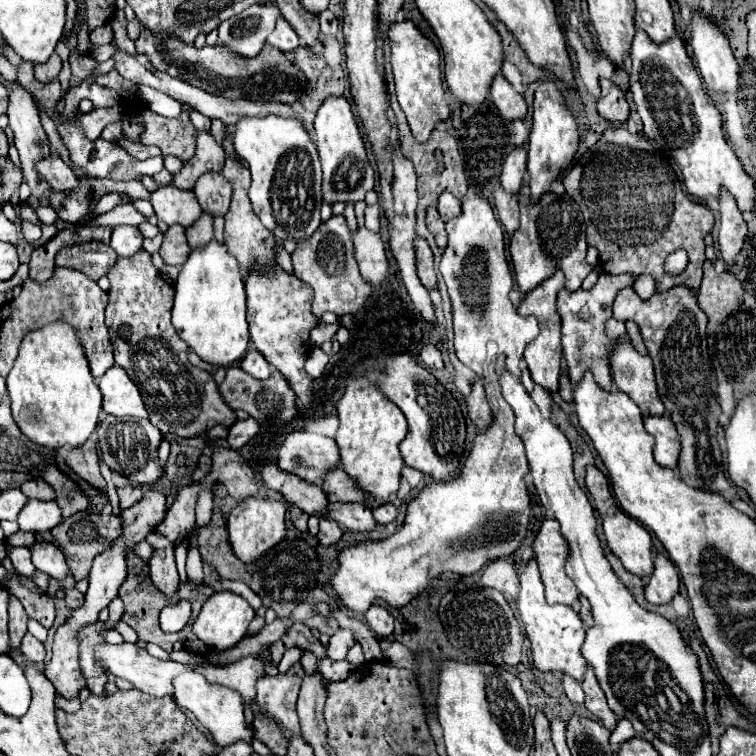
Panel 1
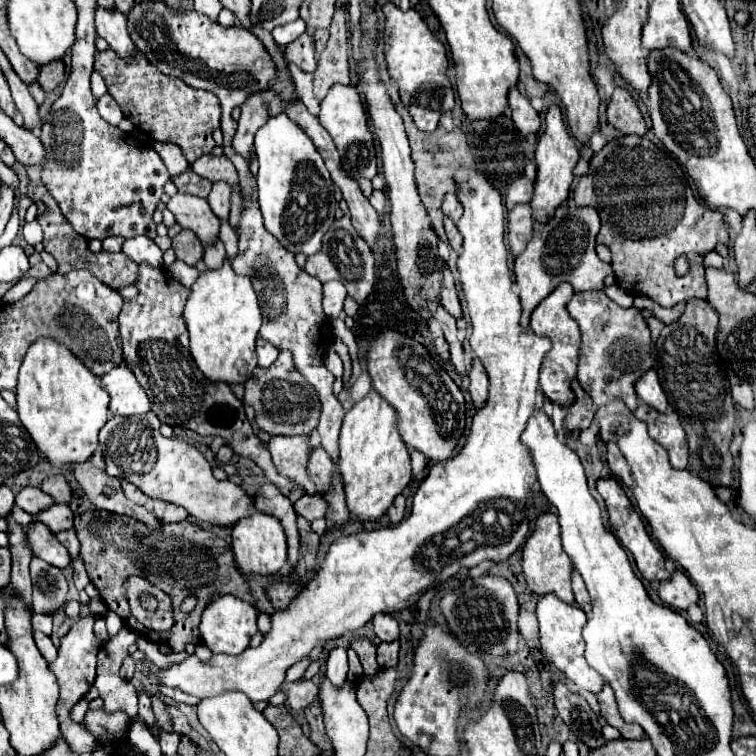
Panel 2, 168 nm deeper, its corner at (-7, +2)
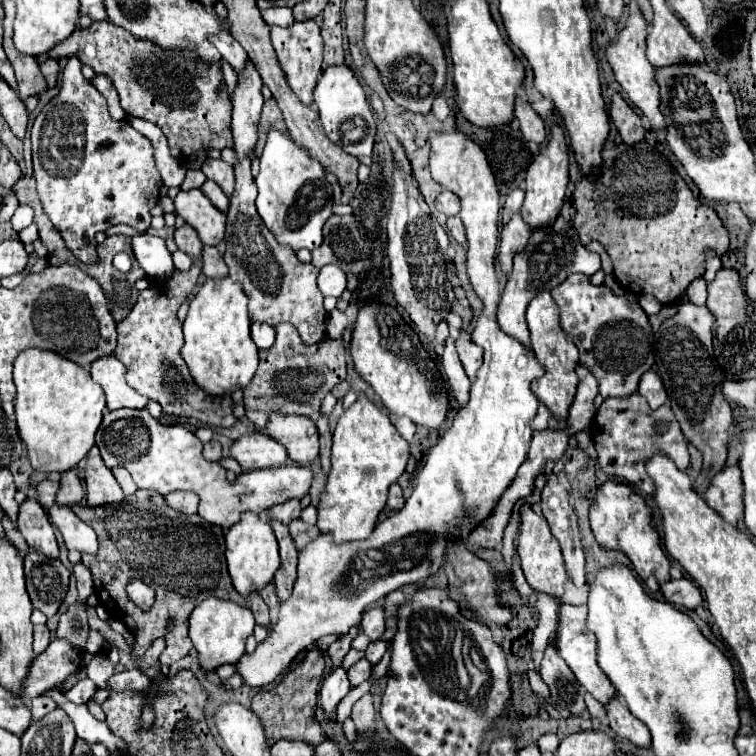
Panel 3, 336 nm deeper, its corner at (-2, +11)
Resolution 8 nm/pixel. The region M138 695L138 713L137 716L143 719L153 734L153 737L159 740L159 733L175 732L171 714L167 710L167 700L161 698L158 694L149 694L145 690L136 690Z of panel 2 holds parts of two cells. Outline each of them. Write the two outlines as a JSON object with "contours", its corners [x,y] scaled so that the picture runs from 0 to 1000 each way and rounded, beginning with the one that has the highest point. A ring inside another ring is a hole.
{"contours":[[[[180,913],[183,919],[181,947],[189,951],[196,960],[204,960],[205,946],[202,946],[201,929],[197,918],[192,913]]],[[[201,918],[200,929],[202,946],[205,946],[204,960],[196,960],[197,967],[202,971],[202,975],[210,979],[210,970],[216,968],[231,968],[229,963],[229,955],[226,954],[226,944],[221,939],[221,926],[213,923],[209,918]]]]}

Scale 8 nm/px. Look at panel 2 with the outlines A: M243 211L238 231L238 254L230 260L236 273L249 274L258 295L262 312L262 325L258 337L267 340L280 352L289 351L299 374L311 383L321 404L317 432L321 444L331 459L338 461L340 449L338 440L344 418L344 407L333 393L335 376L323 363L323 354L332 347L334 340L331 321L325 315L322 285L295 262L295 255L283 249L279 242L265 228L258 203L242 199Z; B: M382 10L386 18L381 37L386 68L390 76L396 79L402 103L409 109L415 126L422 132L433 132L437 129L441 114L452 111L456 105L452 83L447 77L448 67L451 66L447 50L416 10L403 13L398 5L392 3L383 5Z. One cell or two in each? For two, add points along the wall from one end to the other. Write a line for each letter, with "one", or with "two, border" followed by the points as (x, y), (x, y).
A: one
B: one

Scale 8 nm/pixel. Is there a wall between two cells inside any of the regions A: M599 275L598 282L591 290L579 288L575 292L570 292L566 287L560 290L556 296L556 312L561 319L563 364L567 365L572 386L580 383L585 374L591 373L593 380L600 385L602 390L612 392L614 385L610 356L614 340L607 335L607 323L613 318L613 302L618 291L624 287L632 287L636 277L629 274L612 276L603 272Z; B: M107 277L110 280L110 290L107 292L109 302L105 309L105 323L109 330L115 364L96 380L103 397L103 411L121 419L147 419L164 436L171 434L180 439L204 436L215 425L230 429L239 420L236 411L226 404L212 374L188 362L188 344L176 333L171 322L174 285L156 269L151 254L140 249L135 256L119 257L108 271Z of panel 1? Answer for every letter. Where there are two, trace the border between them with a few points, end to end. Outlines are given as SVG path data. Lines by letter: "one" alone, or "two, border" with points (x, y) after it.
A: one
B: two, border (115, 364), (125, 372), (137, 388), (148, 414), (147, 418)

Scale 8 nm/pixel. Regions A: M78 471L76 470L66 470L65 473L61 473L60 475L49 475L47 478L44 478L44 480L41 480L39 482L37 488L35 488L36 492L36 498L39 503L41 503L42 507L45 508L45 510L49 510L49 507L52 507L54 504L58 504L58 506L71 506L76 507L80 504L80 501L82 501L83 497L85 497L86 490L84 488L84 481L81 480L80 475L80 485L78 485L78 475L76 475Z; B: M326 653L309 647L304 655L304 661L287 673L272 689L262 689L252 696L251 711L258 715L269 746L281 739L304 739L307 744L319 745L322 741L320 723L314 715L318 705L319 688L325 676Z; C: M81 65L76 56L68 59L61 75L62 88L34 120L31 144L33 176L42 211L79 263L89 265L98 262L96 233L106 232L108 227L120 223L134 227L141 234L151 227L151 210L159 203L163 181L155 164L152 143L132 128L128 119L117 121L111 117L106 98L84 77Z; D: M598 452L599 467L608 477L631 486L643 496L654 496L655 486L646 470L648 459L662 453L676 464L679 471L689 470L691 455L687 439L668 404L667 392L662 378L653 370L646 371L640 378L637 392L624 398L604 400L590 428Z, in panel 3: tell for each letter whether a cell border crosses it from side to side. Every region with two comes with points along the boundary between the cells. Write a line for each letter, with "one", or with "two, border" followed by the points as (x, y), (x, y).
A: two, border (60, 475), (58, 490), (55, 494), (55, 503)
B: one
C: one
D: two, border (637, 392), (653, 409), (665, 402), (667, 403)

